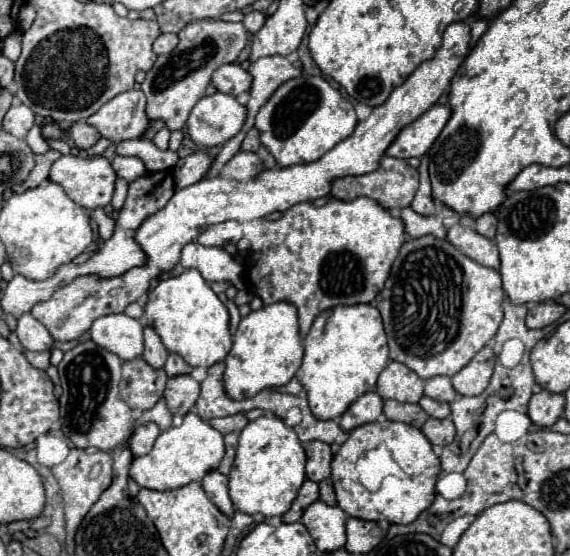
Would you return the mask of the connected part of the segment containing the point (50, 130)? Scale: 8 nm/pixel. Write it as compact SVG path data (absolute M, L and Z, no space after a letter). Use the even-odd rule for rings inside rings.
M52 122L52 124L44 124L42 126L42 138L44 140L62 140L64 136L66 136L66 132L68 132L68 128L64 128L64 126L60 126L58 122Z

